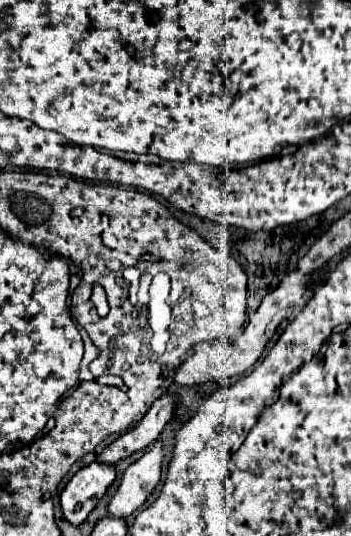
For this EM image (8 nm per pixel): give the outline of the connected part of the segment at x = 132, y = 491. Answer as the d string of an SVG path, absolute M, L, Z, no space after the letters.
M156 442L140 460L130 464L108 504L108 516L128 518L154 492L162 474L162 444Z

